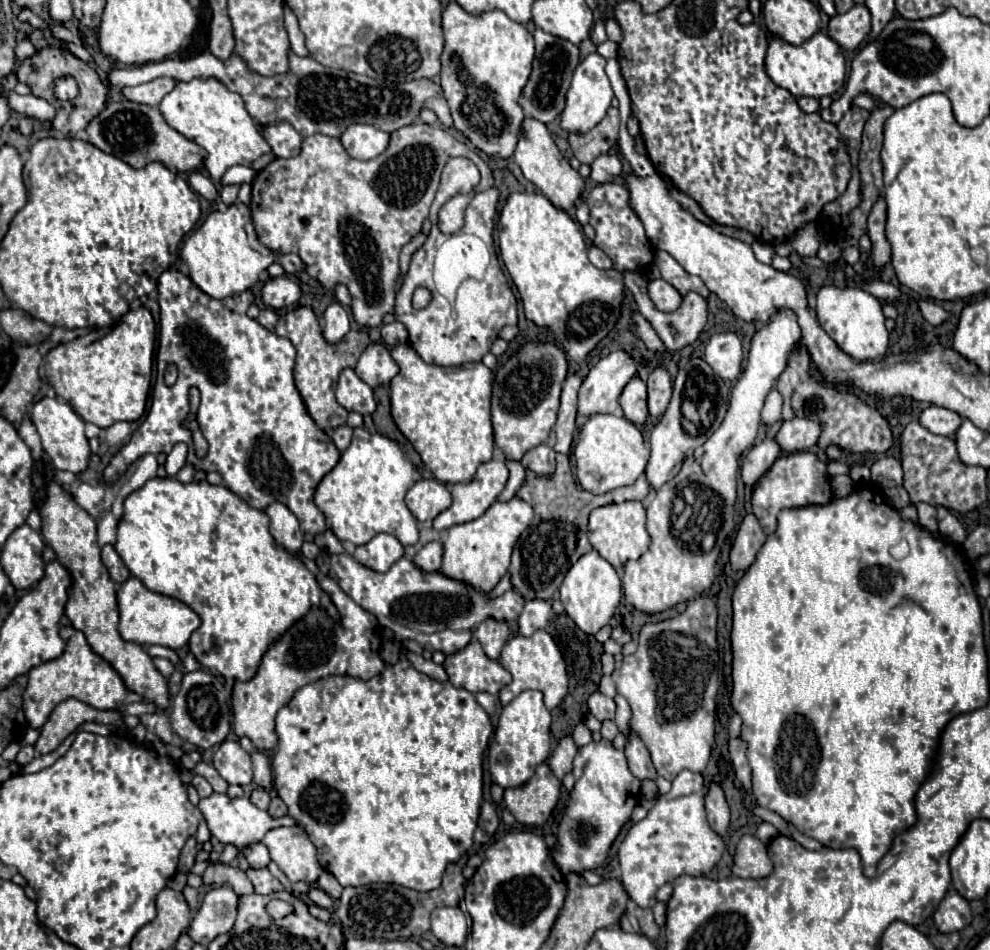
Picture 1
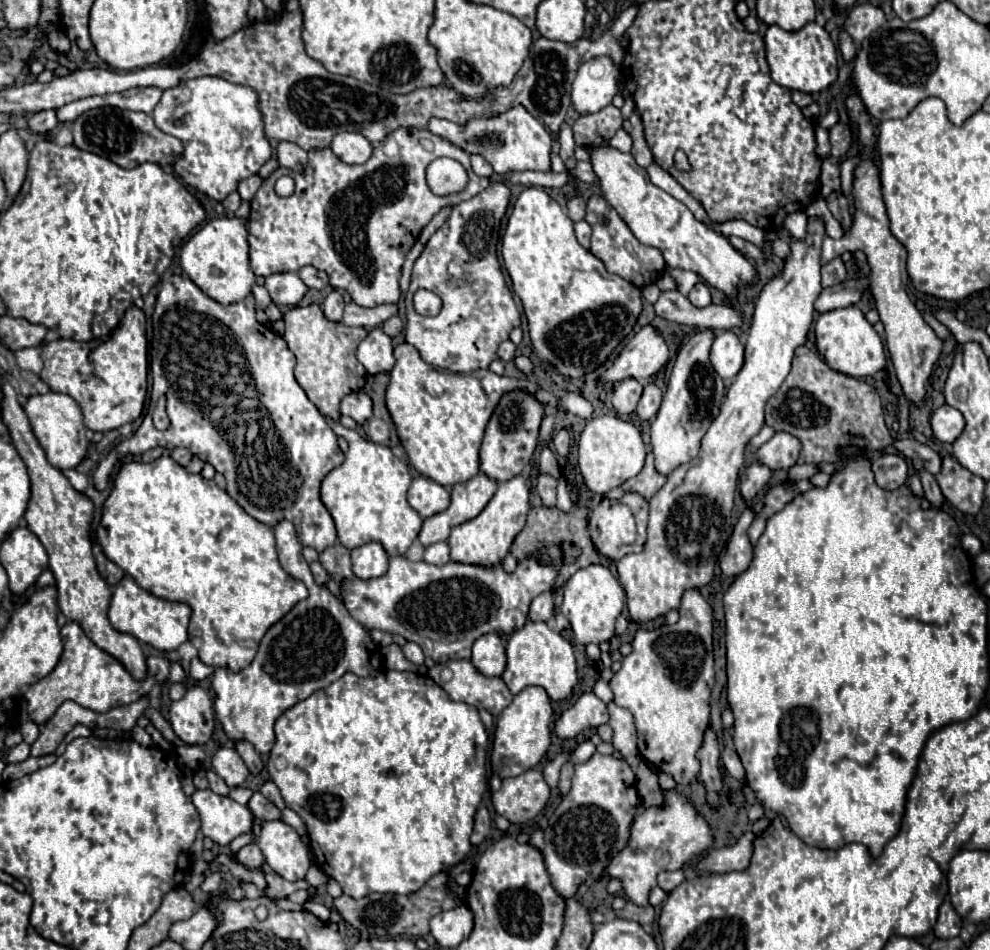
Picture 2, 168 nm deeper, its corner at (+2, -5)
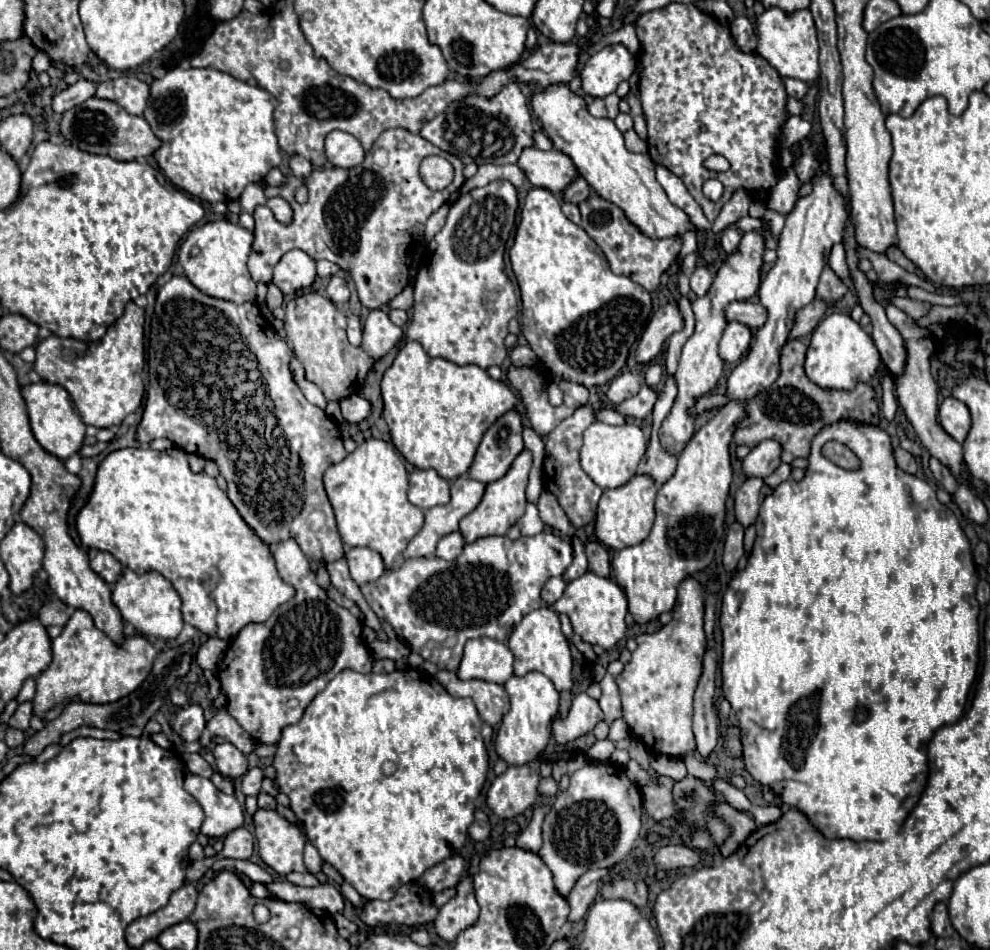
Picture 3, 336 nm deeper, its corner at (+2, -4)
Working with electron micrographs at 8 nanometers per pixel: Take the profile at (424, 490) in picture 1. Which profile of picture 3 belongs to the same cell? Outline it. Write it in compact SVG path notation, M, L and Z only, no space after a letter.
M413 470L409 478L409 502L429 510L449 500L449 484L435 470Z

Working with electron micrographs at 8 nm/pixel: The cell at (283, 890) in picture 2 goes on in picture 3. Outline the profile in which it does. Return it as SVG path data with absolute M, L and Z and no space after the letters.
M291 872L291 874L287 874L283 880L295 884L295 886L305 886L305 888L319 884L319 880L317 880L313 874L309 874L309 872Z

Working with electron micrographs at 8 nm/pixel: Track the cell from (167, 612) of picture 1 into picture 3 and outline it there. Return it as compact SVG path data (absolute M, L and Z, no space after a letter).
M125 568L119 580L113 588L113 604L119 608L121 616L131 622L139 634L171 640L177 638L183 630L183 618L181 618L181 598L173 584L165 580L157 572L147 572L143 576L135 574L133 570Z

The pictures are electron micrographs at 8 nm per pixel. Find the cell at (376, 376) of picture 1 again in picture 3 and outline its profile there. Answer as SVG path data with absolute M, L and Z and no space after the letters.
M373 310L363 326L363 342L361 348L373 358L383 358L389 350L397 346L397 342L403 338L403 332L399 326L395 326L385 310Z

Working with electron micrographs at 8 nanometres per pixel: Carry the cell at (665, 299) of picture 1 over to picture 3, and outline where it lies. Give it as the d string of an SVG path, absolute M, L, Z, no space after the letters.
M731 302L725 308L725 320L727 322L739 322L749 326L751 330L757 330L759 326L765 324L767 312L761 304L753 302Z

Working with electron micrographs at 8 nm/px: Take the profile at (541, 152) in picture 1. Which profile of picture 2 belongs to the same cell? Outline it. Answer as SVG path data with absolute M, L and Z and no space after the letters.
M515 105L505 113L493 117L475 117L469 119L465 125L457 125L447 119L431 119L429 131L437 137L453 143L455 147L463 149L469 155L481 155L487 159L495 173L507 171L551 171L551 135L547 129L523 107Z

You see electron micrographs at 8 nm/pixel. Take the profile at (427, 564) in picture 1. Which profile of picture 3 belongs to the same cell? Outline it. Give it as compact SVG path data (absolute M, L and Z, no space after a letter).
M451 532L437 544L437 556L443 560L455 560L463 550L463 536L461 532Z

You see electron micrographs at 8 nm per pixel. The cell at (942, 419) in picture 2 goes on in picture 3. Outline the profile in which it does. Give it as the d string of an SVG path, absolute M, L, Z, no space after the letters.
M945 398L941 402L937 420L939 420L941 428L959 444L965 440L965 436L971 428L971 418L969 418L967 406L955 398Z

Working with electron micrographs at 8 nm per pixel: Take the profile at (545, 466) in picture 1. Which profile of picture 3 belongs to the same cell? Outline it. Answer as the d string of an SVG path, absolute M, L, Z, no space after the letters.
M543 488L541 496L539 496L539 502L537 502L537 508L539 508L539 516L545 524L549 524L551 528L559 530L563 538L571 538L575 534L575 526L569 524L563 508L559 508L559 502L555 500L555 496L551 496L551 492L547 492Z

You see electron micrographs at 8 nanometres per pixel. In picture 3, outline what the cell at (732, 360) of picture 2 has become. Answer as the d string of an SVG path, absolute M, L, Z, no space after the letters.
M729 322L719 342L719 356L725 364L737 364L749 350L749 344L751 344L751 330L743 324Z

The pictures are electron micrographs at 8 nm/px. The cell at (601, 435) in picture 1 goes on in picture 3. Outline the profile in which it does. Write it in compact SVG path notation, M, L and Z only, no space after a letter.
M595 422L585 430L585 440L581 448L581 466L589 474L589 478L601 486L607 488L619 488L625 482L629 482L645 454L647 440L639 426L635 424L623 424L623 426L609 426L603 422Z

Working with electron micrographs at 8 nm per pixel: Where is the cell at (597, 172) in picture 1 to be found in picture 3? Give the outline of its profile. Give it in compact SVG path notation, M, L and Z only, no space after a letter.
M527 148L517 164L533 186L547 188L553 194L563 192L579 178L579 168L575 168L571 158L559 150L543 152L539 148Z

